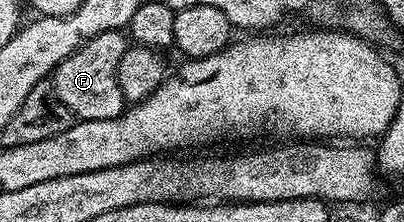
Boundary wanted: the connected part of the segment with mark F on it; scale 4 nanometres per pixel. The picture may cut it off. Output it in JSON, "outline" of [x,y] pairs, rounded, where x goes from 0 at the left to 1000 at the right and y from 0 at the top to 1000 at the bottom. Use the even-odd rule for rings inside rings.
{"outline":[[[309,140],[260,144],[213,185],[205,216],[158,261],[134,311],[129,374],[139,423],[193,541],[275,541],[302,518],[307,455],[287,315],[297,315],[297,261],[307,261],[314,212]]]}

